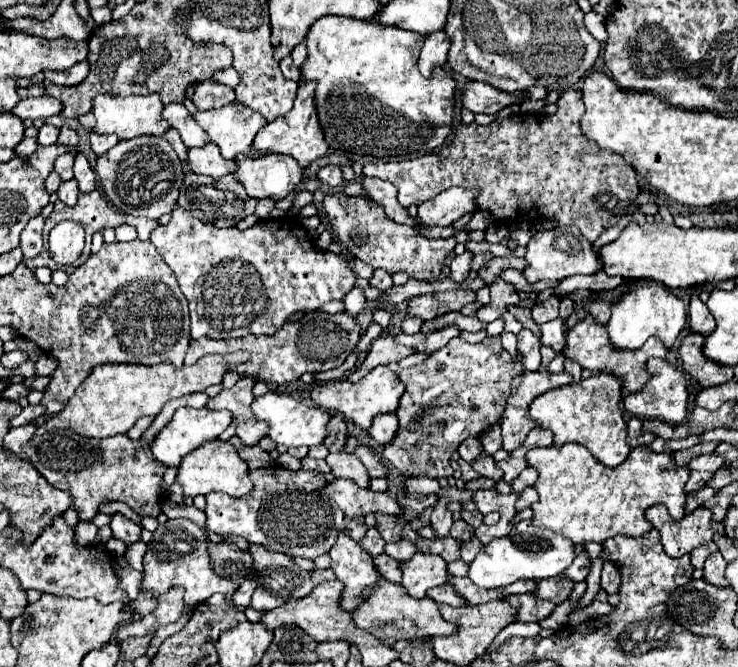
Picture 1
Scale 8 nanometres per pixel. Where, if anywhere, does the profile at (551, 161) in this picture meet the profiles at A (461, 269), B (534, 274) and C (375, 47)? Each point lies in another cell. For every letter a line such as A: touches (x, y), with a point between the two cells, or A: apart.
A: apart
B: touches (578, 229)
C: touches (437, 149)

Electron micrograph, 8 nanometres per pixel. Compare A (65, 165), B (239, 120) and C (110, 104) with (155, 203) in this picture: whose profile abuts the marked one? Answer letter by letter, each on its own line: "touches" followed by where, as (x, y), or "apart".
A: apart
B: apart
C: touches (142, 135)

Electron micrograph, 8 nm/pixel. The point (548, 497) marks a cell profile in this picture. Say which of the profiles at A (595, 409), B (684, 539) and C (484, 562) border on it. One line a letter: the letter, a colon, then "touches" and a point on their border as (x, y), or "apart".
A: touches (593, 455)
B: touches (667, 510)
C: touches (554, 531)

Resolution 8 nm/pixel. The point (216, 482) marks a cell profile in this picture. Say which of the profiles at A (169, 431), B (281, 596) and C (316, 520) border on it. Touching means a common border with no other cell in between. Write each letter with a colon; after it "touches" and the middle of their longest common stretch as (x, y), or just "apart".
A: touches (196, 448)
B: apart
C: touches (233, 495)

